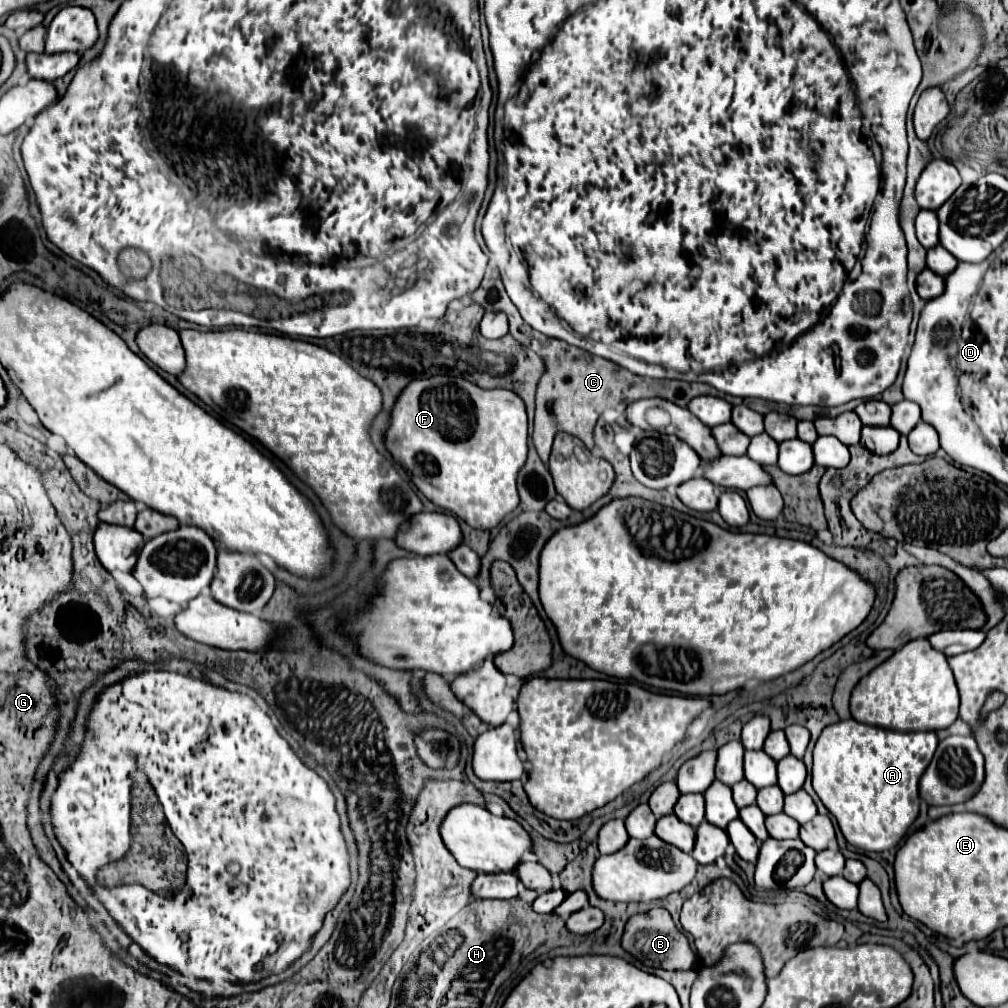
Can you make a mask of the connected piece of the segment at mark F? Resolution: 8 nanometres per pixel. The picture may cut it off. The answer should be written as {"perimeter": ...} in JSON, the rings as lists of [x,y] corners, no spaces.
{"perimeter":[[[434,375],[412,381],[394,403],[384,445],[428,501],[454,513],[474,529],[496,527],[504,515],[512,513],[520,503],[516,477],[528,455],[528,419],[524,401],[514,391],[482,389],[454,375]]]}

